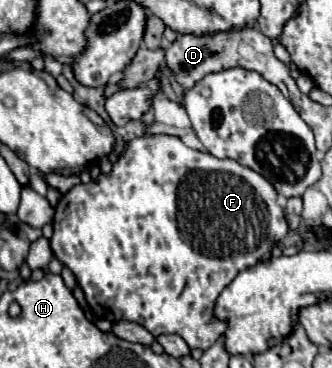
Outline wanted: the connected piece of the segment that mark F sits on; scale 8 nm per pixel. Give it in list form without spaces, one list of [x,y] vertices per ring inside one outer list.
[[[142,135],[130,141],[130,145],[126,147],[126,151],[118,157],[118,161],[112,165],[110,173],[100,173],[96,181],[90,183],[80,183],[76,187],[72,187],[68,193],[64,193],[54,209],[54,235],[50,239],[52,251],[54,255],[66,265],[70,267],[76,277],[78,277],[78,285],[84,289],[88,303],[92,305],[94,313],[98,317],[106,317],[112,323],[114,321],[134,321],[140,323],[142,327],[146,327],[154,337],[164,335],[164,333],[176,333],[180,335],[186,345],[190,349],[208,349],[212,347],[218,337],[226,331],[226,321],[218,321],[214,317],[214,303],[220,295],[220,291],[244,269],[254,267],[258,261],[270,261],[270,253],[272,247],[286,237],[288,233],[288,225],[284,219],[284,209],[276,203],[276,189],[272,187],[272,183],[268,179],[264,179],[260,173],[240,165],[238,161],[232,159],[218,159],[214,155],[210,155],[208,151],[196,151],[186,147],[178,137],[174,135]]]

